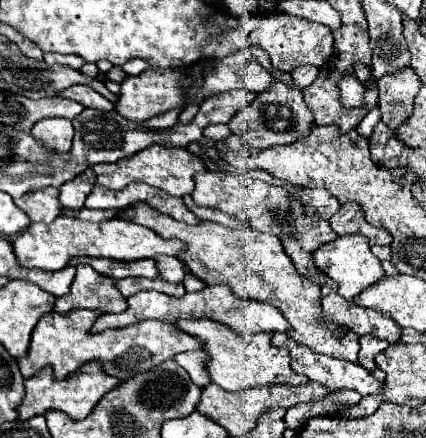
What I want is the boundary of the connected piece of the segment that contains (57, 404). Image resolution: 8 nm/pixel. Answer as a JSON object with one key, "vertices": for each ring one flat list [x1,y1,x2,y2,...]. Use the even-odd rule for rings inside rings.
{"vertices":[[95,360,83,364,79,370,75,370,73,374,69,374,65,380,57,380,53,376,53,370,47,366,41,372,37,372,35,376,31,376,31,378,25,380,25,392,27,394,25,394,25,400,21,402,21,406,17,408,19,420,29,420,29,418,33,418,37,414,45,414,47,410,61,410,61,412,69,414,75,420,83,420,95,408,95,404,107,392,111,392,111,388,119,386,121,382,123,382,121,378,115,378,115,376,107,374,103,370,103,364,95,362]]}

